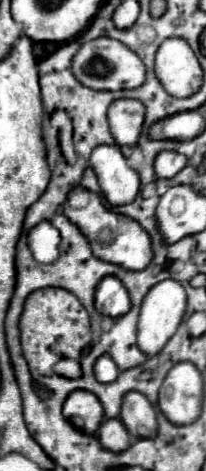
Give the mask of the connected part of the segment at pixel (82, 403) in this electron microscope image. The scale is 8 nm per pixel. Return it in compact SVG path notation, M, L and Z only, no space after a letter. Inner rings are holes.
M74 391L64 401L64 417L70 419L72 415L78 415L84 419L84 433L94 435L100 423L104 421L104 407L98 401L98 397L90 391Z

